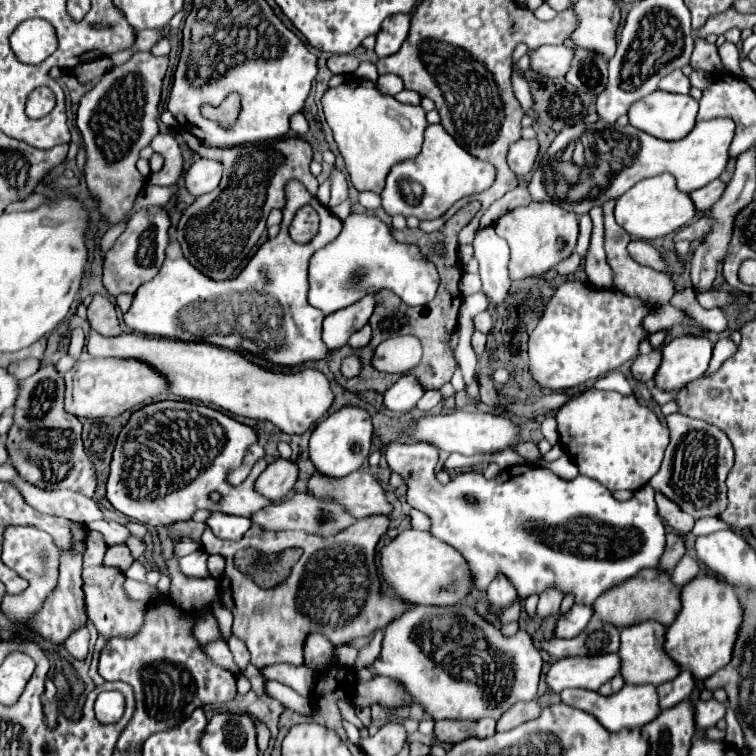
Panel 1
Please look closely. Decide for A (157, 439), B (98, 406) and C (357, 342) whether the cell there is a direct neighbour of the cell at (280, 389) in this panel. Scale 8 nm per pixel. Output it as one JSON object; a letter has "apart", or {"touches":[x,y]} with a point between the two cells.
{"A":{"touches":[202,404]},"B":{"touches":[142,360]},"C":"apart"}

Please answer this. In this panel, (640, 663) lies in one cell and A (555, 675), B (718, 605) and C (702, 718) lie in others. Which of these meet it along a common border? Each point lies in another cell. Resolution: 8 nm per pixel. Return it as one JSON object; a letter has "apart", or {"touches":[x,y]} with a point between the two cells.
{"A":{"touches":[622,662]},"B":{"touches":[667,650]},"C":"apart"}

